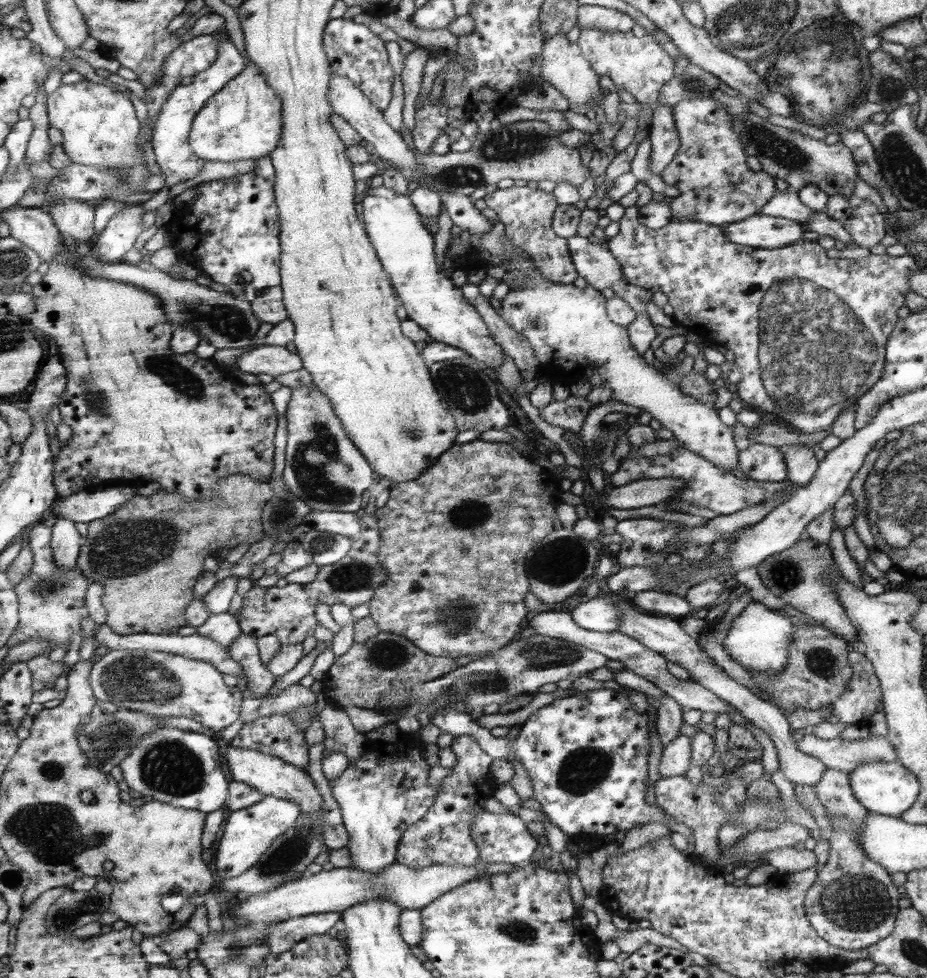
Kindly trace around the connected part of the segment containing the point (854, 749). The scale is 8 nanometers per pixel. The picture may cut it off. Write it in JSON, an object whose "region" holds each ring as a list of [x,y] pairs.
{"region":[[[806,731],[804,737],[796,743],[802,753],[816,757],[824,767],[844,771],[848,776],[856,768],[860,768],[864,762],[899,762],[899,752],[896,751],[894,743],[884,736],[873,733],[870,733],[868,739],[828,740],[818,738],[815,734]]]}

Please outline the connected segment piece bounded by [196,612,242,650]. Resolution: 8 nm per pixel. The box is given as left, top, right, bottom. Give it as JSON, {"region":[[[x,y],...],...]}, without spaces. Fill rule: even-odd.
{"region":[[[228,612],[212,614],[204,625],[197,628],[200,636],[210,638],[212,642],[218,642],[224,650],[228,650],[230,644],[242,634],[234,615]]]}

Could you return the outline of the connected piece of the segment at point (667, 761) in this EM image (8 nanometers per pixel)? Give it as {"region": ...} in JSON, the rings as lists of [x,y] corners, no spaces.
{"region":[[[680,734],[666,746],[658,768],[664,777],[685,776],[691,769],[691,737]]]}

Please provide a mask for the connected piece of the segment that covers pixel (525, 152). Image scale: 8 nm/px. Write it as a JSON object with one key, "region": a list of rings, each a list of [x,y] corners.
{"region":[[[524,120],[500,125],[487,134],[476,135],[472,148],[467,152],[450,151],[444,156],[433,152],[418,152],[412,132],[406,126],[401,127],[400,134],[406,145],[414,151],[414,159],[418,161],[418,165],[422,165],[422,173],[430,179],[430,186],[427,187],[436,193],[458,193],[469,196],[476,188],[493,189],[498,182],[507,178],[525,184],[530,181],[539,183],[543,180],[551,180],[556,185],[568,182],[580,192],[589,181],[593,191],[606,181],[605,175],[592,177],[588,166],[582,164],[579,150],[564,146],[558,138],[559,133],[550,127],[550,122],[542,120]]]}

